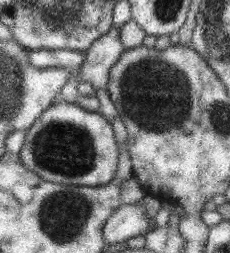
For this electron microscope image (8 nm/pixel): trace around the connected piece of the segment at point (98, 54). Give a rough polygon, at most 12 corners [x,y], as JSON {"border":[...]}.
{"border":[[120,28],[97,40],[76,74],[108,88],[113,67],[128,49]]}

